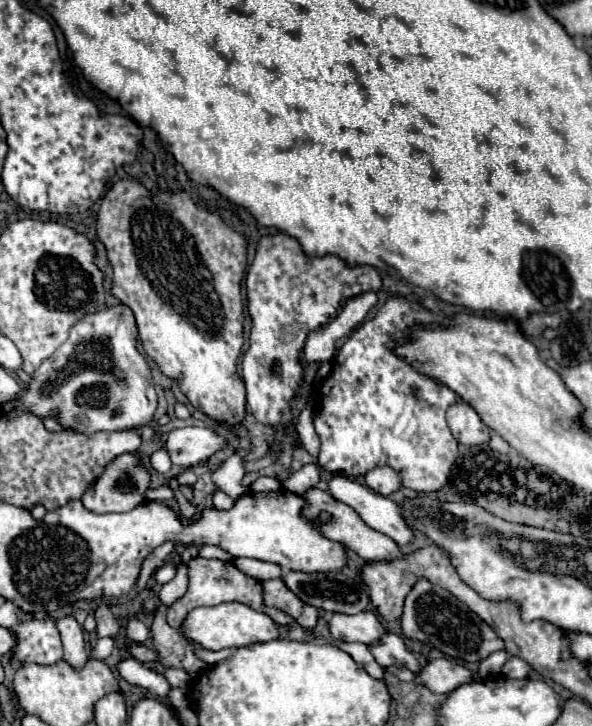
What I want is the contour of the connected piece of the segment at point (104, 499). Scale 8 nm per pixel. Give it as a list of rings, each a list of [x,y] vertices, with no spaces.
[[[123,453],[119,455],[113,463],[109,463],[103,471],[103,475],[99,475],[99,479],[95,483],[91,483],[91,487],[85,491],[83,495],[83,505],[85,509],[93,511],[93,513],[127,513],[131,509],[135,509],[137,505],[143,503],[143,493],[149,487],[151,479],[147,469],[139,463],[137,457]]]

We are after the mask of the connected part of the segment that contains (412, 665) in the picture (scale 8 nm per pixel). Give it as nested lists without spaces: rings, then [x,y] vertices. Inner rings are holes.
[[[385,631],[381,635],[381,639],[373,645],[369,645],[369,651],[373,653],[375,661],[381,667],[389,667],[389,665],[405,665],[409,667],[413,673],[417,673],[421,669],[421,665],[417,663],[417,659],[413,657],[413,653],[407,651],[405,643],[401,637]]]

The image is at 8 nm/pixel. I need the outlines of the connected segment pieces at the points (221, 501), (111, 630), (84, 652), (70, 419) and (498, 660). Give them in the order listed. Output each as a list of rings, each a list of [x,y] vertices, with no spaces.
[[[215,491],[213,493],[213,505],[217,507],[217,509],[229,509],[229,507],[233,507],[233,499],[227,495],[227,493],[223,493],[223,491]]]
[[[99,605],[95,611],[95,621],[97,621],[97,635],[99,637],[115,637],[119,631],[119,623],[109,611],[109,607]]]
[[[63,617],[57,621],[57,629],[63,641],[63,659],[73,669],[83,669],[89,661],[89,649],[83,639],[83,627],[73,617]]]
[[[127,305],[105,307],[103,311],[85,315],[69,331],[69,339],[47,359],[33,381],[23,391],[19,403],[1,407],[3,415],[29,411],[37,417],[59,411],[59,423],[65,429],[81,433],[139,429],[151,423],[157,409],[157,393],[151,371],[135,347],[137,327]]]
[[[500,650],[494,652],[483,661],[479,661],[478,675],[482,679],[494,677],[501,673],[503,665],[508,659],[507,652]]]

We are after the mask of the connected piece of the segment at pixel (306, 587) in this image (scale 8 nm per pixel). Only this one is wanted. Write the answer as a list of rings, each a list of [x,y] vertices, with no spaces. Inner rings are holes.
[[[291,571],[287,575],[283,575],[285,585],[305,603],[317,607],[317,609],[325,609],[325,611],[333,611],[333,613],[361,613],[367,609],[369,605],[369,595],[365,591],[365,587],[353,579],[349,579],[347,575],[343,575],[341,571],[327,571],[327,573],[301,573],[301,571]]]

